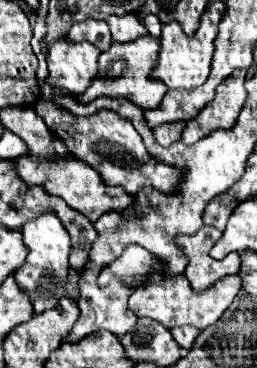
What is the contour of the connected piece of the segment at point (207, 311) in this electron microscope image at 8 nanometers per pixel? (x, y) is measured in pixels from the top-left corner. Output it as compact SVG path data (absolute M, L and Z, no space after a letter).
M138 244L126 246L124 252L100 272L98 286L108 286L108 282L112 278L120 280L124 286L128 286L132 290L128 308L134 312L134 316L158 320L168 330L172 330L176 326L184 326L184 324L194 326L198 330L212 326L224 314L224 310L232 304L236 294L240 292L240 278L236 274L224 276L218 282L214 282L210 288L196 292L190 286L186 274L174 274L174 276L166 274L164 262L160 262L158 256L150 254L146 248L142 248Z

